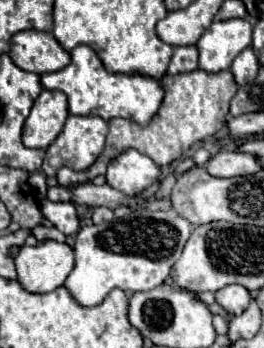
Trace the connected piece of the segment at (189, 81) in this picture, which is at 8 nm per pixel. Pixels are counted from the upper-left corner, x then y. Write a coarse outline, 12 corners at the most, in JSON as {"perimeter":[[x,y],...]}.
{"perimeter":[[230,71],[164,75],[162,107],[146,127],[110,119],[106,147],[86,171],[104,175],[126,149],[170,165],[226,123],[238,91]]}

